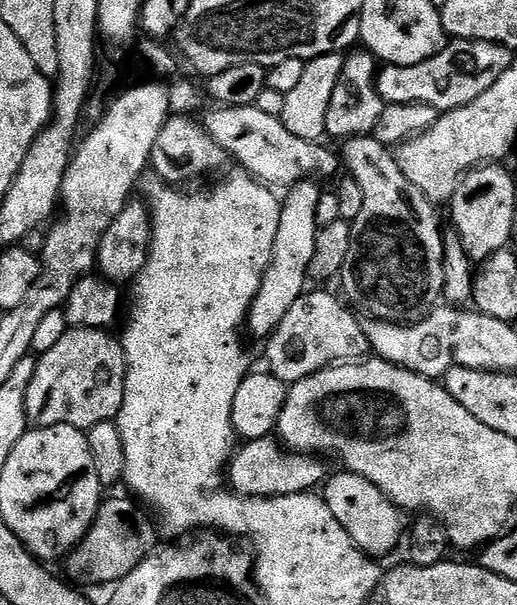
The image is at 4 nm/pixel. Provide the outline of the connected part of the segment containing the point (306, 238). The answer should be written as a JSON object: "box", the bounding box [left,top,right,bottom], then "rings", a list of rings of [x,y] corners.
{"box":[246,179,322,339],"rings":[[[312,179],[299,181],[285,192],[288,194],[283,194],[278,235],[274,235],[272,258],[264,272],[258,295],[248,308],[250,320],[246,325],[247,332],[250,331],[261,339],[272,336],[273,331],[282,323],[282,319],[286,319],[286,311],[290,311],[290,307],[294,307],[294,303],[298,303],[300,296],[306,292],[304,283],[309,282],[308,268],[316,250],[318,199],[322,192],[321,186],[318,187],[315,183],[317,184]]]}

